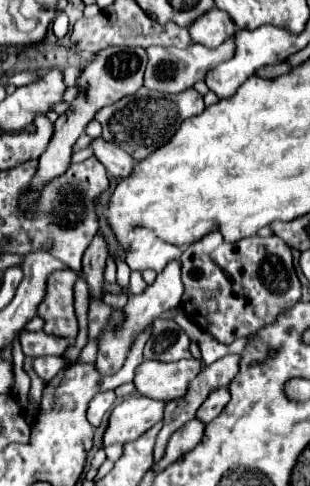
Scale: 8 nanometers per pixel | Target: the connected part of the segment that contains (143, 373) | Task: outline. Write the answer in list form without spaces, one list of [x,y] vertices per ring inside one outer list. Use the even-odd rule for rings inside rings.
[[[185,359],[169,365],[157,361],[143,361],[135,369],[133,383],[141,395],[169,403],[187,395],[189,383],[201,373],[201,369],[201,359]]]

